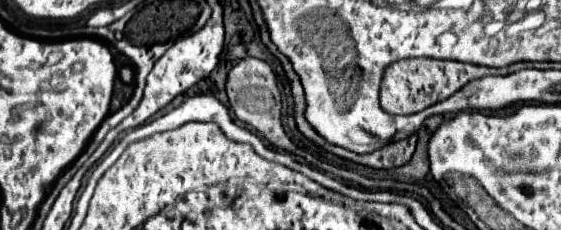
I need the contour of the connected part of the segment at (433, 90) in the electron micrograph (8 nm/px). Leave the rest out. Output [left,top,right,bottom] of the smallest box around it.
[379,59,531,115]

